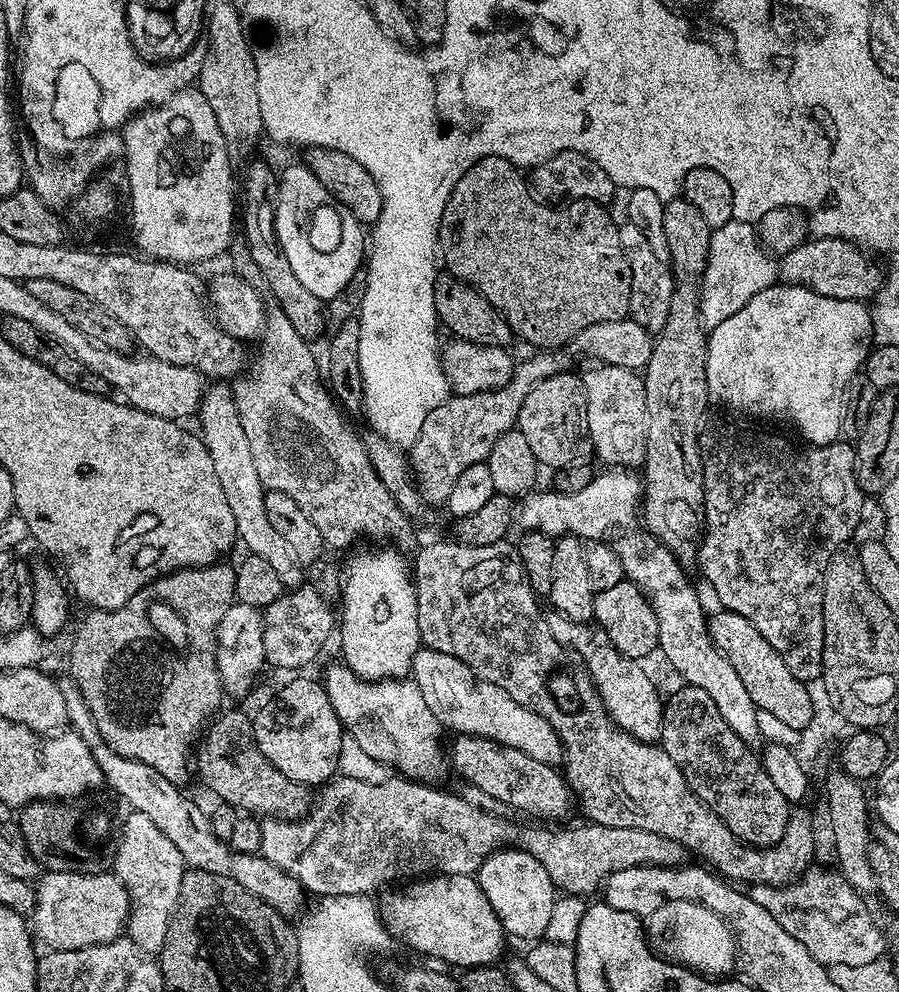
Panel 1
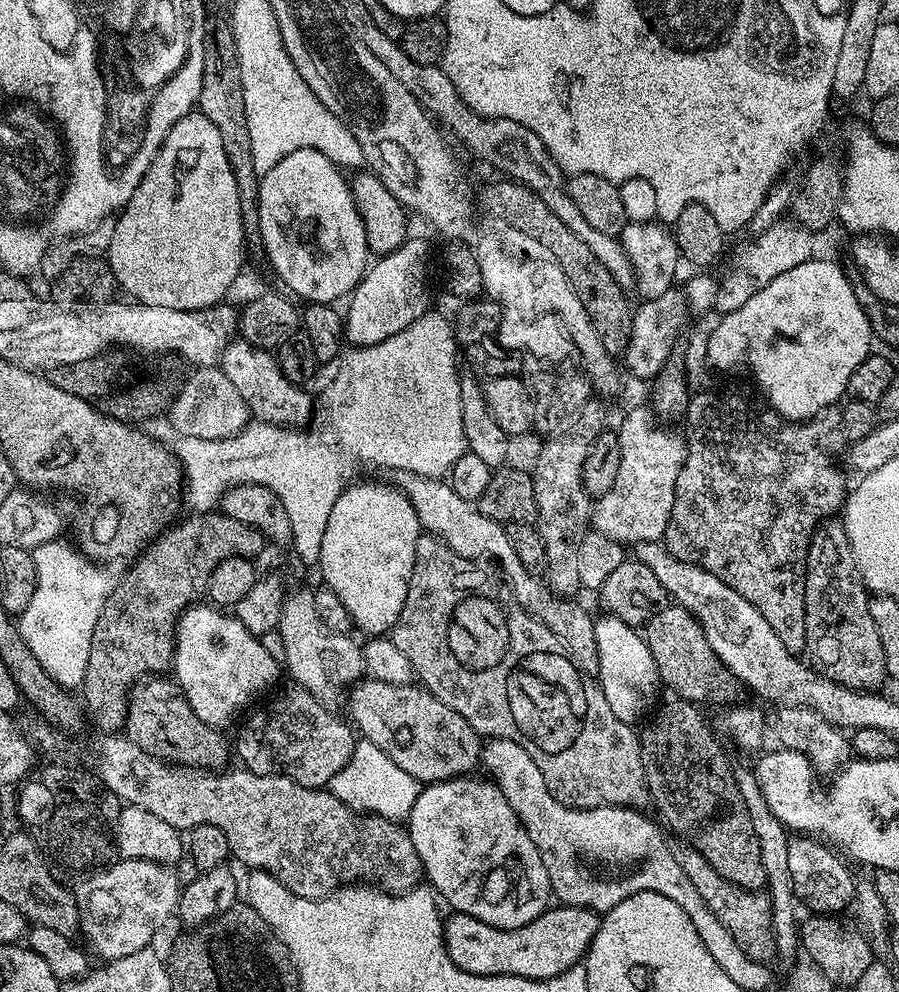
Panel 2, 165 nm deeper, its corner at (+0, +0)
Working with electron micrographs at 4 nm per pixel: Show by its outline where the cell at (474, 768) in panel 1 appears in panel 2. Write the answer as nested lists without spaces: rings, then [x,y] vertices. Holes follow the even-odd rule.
[[[365,678],[347,693],[346,708],[352,711],[351,723],[358,729],[359,735],[365,740],[374,742],[378,750],[382,750],[406,774],[410,774],[421,782],[435,782],[438,780],[455,780],[458,776],[475,773],[475,768],[482,760],[482,737],[475,732],[466,718],[458,714],[448,704],[443,704],[431,691],[416,688],[412,684],[387,684],[381,680]]]

